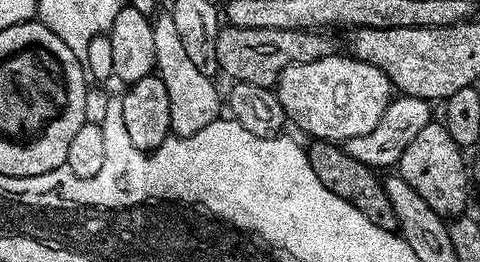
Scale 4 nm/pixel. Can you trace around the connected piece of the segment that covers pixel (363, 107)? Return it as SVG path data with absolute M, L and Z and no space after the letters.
M335 53L320 60L310 61L309 64L292 64L280 74L280 80L274 88L291 126L293 123L294 126L301 127L306 134L313 135L313 140L340 145L345 140L369 133L378 124L383 111L394 98L393 85L386 77L386 73L382 73L382 69L363 63L361 59L344 55Z

